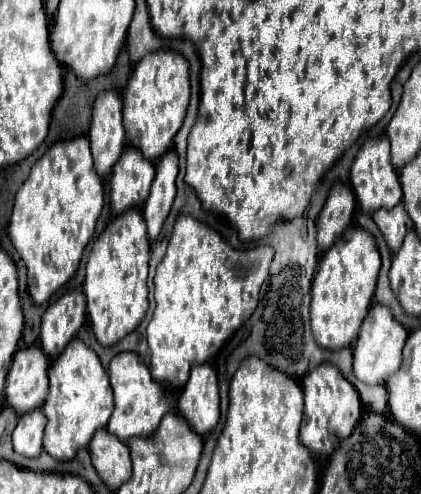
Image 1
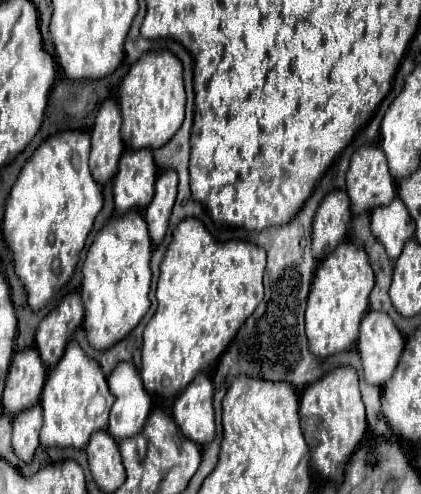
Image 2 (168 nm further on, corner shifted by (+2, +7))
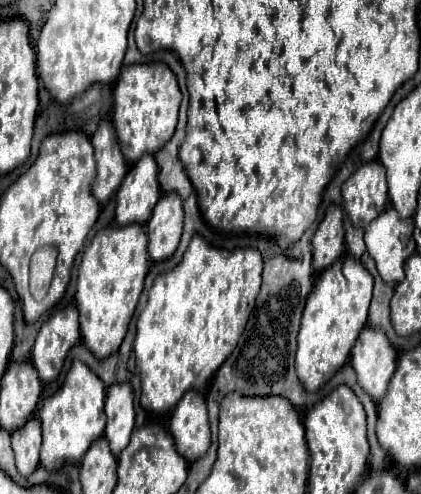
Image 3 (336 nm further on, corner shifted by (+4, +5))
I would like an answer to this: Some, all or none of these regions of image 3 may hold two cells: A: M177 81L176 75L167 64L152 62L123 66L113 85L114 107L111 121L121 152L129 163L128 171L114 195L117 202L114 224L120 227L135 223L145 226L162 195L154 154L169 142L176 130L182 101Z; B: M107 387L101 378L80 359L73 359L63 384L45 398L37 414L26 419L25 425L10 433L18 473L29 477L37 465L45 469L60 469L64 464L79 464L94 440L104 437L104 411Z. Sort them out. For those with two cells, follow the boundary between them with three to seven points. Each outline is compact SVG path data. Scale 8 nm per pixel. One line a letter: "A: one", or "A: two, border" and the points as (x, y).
A: two, border (153, 155), (145, 153), (129, 164)
B: two, border (37, 414), (41, 425), (40, 463)

